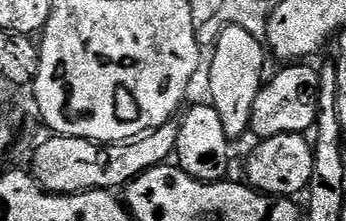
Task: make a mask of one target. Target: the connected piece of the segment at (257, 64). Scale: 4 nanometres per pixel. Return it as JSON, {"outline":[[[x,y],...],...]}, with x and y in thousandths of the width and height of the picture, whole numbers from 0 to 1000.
{"outline":[[[673,118],[645,127],[627,190],[610,217],[610,244],[616,271],[604,285],[601,462],[633,511],[633,548],[645,548],[645,602],[656,602],[665,638],[685,638],[708,606],[723,606],[720,552],[737,439],[749,439],[760,389],[754,335],[766,321],[772,231],[757,181],[740,176],[711,131]]]}

